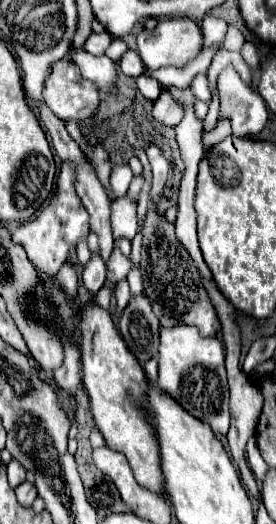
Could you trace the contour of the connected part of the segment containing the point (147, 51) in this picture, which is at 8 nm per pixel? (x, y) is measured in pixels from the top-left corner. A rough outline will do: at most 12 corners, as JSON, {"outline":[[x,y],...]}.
{"outline":[[164,18],[136,36],[146,70],[184,66],[202,50],[188,18]]}

